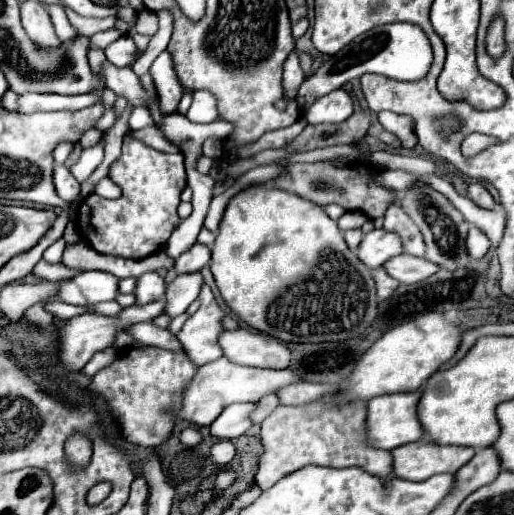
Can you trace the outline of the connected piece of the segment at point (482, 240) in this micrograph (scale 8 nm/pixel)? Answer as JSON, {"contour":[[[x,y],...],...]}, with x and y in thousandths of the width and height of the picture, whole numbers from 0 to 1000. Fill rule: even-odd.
{"contour":[[[914,443],[914,454],[907,458],[907,485],[918,501],[938,501],[946,497],[953,482],[953,466],[946,462],[946,454],[934,443]]]}

